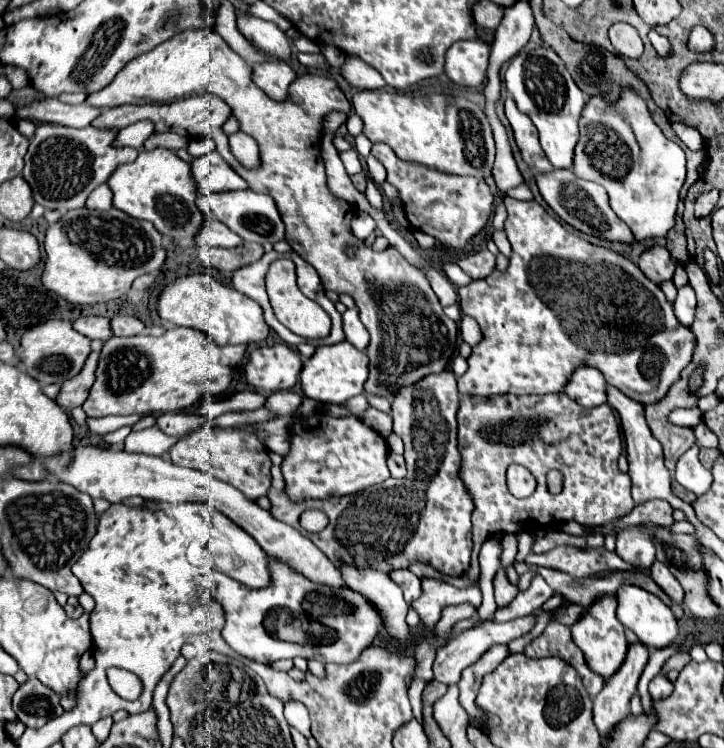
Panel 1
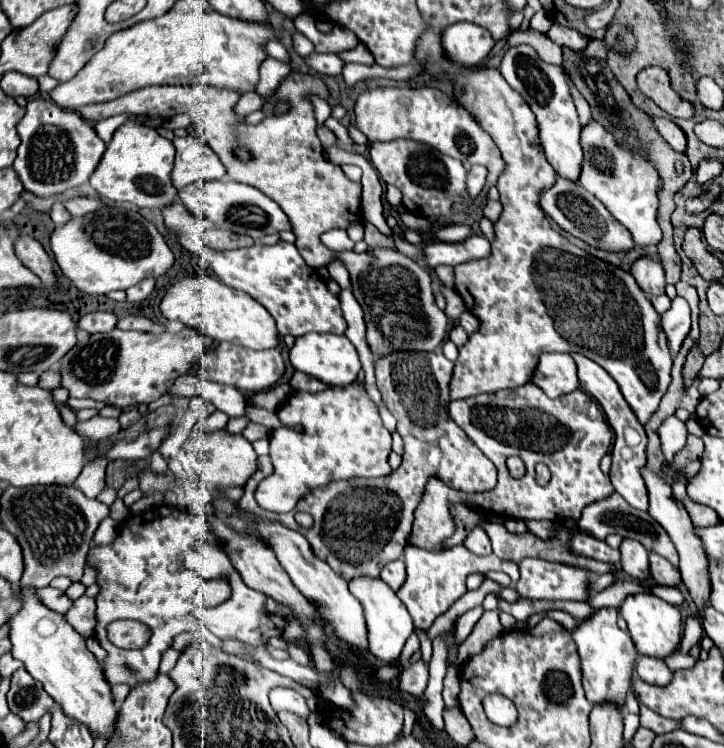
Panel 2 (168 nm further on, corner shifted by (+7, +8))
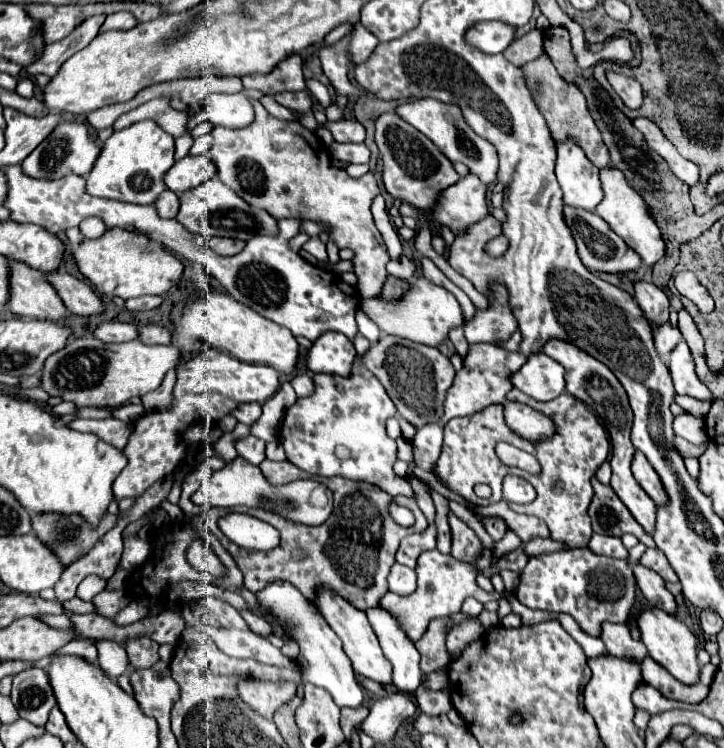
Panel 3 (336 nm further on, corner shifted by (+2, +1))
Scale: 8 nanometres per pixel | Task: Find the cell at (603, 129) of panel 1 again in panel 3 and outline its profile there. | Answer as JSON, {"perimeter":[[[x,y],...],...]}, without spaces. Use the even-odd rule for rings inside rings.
{"perimeter":[[[614,166],[602,168],[600,180],[602,180],[604,198],[598,204],[596,214],[602,216],[610,224],[610,228],[618,236],[622,236],[626,240],[626,244],[630,244],[630,248],[634,248],[640,254],[640,258],[646,266],[656,264],[664,256],[664,240],[660,236],[658,226],[654,224],[654,218],[650,216],[650,206],[642,200],[642,196],[638,196],[638,192],[634,192],[634,188],[630,188],[626,176],[622,176],[622,172],[618,172],[618,168],[614,168]]]}

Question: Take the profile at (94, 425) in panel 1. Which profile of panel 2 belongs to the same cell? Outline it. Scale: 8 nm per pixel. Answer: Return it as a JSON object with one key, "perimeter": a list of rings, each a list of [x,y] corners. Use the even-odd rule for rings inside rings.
{"perimeter":[[[69,397],[67,399],[67,405],[71,407],[71,409],[85,409],[85,407],[93,407],[93,409],[101,409],[101,407],[105,407],[105,405],[101,405],[101,403],[97,403],[97,401],[93,401],[93,399],[73,399],[73,397]]]}

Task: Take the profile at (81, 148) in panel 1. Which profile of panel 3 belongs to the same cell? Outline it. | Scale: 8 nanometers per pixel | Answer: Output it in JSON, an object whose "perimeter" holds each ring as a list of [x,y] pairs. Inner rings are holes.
{"perimeter":[[[62,120],[52,132],[50,136],[38,144],[34,148],[34,152],[22,162],[22,172],[26,176],[34,176],[38,180],[46,178],[46,180],[60,180],[68,174],[76,174],[76,176],[86,176],[86,172],[90,172],[90,168],[94,166],[94,160],[98,158],[100,152],[100,144],[88,134],[88,126],[76,120]]]}

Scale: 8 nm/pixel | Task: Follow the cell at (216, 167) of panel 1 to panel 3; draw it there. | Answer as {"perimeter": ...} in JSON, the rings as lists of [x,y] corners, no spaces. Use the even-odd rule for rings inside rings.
{"perimeter":[[[200,154],[200,156],[184,156],[182,160],[178,160],[170,172],[166,172],[166,186],[168,190],[182,194],[186,190],[192,190],[196,186],[200,186],[204,180],[216,178],[216,164],[210,162],[208,154]]]}

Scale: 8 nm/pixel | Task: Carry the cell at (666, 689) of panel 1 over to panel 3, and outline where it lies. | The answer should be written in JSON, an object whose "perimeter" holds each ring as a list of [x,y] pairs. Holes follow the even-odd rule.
{"perimeter":[[[646,656],[642,660],[642,678],[646,684],[658,688],[666,698],[680,700],[680,702],[700,702],[708,694],[708,686],[702,684],[678,684],[670,672],[666,672],[658,662]]]}

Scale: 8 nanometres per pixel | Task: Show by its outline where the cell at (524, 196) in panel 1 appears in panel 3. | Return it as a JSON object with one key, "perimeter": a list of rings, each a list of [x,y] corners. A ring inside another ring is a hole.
{"perimeter":[[[422,98],[422,100],[414,100],[414,102],[404,102],[404,104],[396,106],[394,112],[402,120],[406,120],[410,126],[414,126],[418,132],[422,132],[426,138],[430,138],[450,162],[466,164],[470,168],[470,172],[476,174],[484,184],[492,184],[496,180],[496,172],[498,172],[498,152],[496,152],[496,148],[488,140],[480,138],[466,124],[458,106],[444,104],[444,102],[438,102],[438,100],[432,100],[432,98]]]}

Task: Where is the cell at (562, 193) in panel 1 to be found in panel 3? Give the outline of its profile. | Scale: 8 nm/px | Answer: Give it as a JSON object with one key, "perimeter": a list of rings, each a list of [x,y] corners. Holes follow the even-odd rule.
{"perimeter":[[[564,204],[564,222],[568,228],[572,228],[578,256],[586,264],[586,268],[602,270],[602,272],[616,272],[616,274],[640,268],[642,264],[640,256],[618,234],[614,234],[612,228],[596,212],[586,212],[582,208],[570,208],[568,204]]]}

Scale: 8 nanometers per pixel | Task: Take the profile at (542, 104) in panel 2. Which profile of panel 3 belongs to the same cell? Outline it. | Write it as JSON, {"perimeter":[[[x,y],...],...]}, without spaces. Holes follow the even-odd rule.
{"perimeter":[[[562,140],[558,146],[556,178],[564,192],[564,202],[576,208],[594,210],[602,200],[598,168],[586,160],[586,154],[574,140]]]}

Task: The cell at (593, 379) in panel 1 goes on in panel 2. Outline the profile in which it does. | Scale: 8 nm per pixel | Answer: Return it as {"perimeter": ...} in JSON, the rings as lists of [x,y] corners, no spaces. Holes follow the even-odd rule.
{"perimeter":[[[541,353],[533,369],[531,383],[535,383],[547,397],[561,397],[577,389],[577,369],[569,353]]]}

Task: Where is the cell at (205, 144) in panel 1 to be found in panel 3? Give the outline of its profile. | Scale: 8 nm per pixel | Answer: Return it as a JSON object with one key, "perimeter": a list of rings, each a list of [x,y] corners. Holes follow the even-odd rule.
{"perimeter":[[[244,90],[240,94],[210,94],[202,101],[202,110],[190,116],[187,132],[203,121],[220,124],[226,128],[244,128],[254,118],[248,98],[260,98],[260,96],[262,96],[260,92],[252,90]]]}

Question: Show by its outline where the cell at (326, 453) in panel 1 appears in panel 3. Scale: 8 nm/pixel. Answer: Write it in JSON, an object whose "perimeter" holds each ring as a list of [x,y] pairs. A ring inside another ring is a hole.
{"perimeter":[[[354,362],[352,374],[348,378],[316,374],[314,384],[316,384],[316,392],[312,396],[298,398],[296,404],[286,410],[286,416],[282,422],[282,432],[280,432],[280,436],[282,436],[280,440],[286,450],[286,458],[296,468],[300,468],[302,472],[306,472],[310,476],[326,476],[326,478],[342,476],[348,480],[362,480],[366,484],[374,484],[392,496],[398,496],[398,494],[412,496],[412,488],[410,488],[408,480],[396,476],[394,468],[392,468],[396,462],[398,450],[396,450],[396,442],[386,434],[386,420],[396,414],[396,406],[388,398],[384,386],[378,380],[374,380],[374,374],[368,368],[364,368],[360,362]],[[336,446],[348,448],[350,458],[340,462],[334,454]]]}

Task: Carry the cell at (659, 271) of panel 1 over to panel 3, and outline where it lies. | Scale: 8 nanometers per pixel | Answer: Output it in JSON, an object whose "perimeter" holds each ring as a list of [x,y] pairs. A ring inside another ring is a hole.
{"perimeter":[[[638,280],[638,282],[634,282],[634,290],[636,290],[634,298],[636,298],[638,306],[644,310],[644,314],[654,324],[660,324],[660,322],[668,320],[670,302],[668,302],[668,296],[662,290],[658,290],[656,284]]]}

